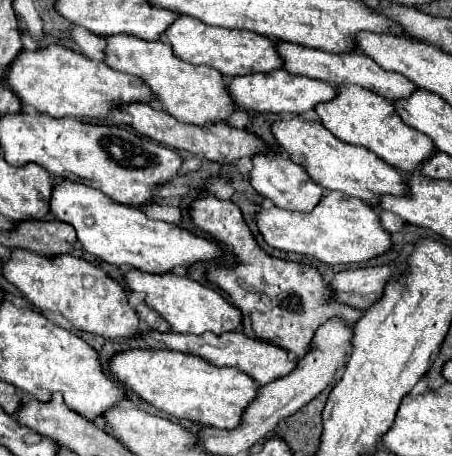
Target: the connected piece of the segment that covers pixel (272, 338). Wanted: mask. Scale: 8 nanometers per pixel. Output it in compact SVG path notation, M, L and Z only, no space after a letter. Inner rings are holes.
M201 192L191 208L191 218L203 232L211 234L221 244L227 244L237 258L237 266L213 266L207 278L229 294L231 302L243 312L243 332L247 336L267 340L279 348L295 352L297 358L303 358L311 350L311 340L321 324L331 318L341 318L353 326L363 316L357 308L333 300L329 282L321 278L317 268L267 256L251 236L241 210L231 200L217 200L213 194Z

